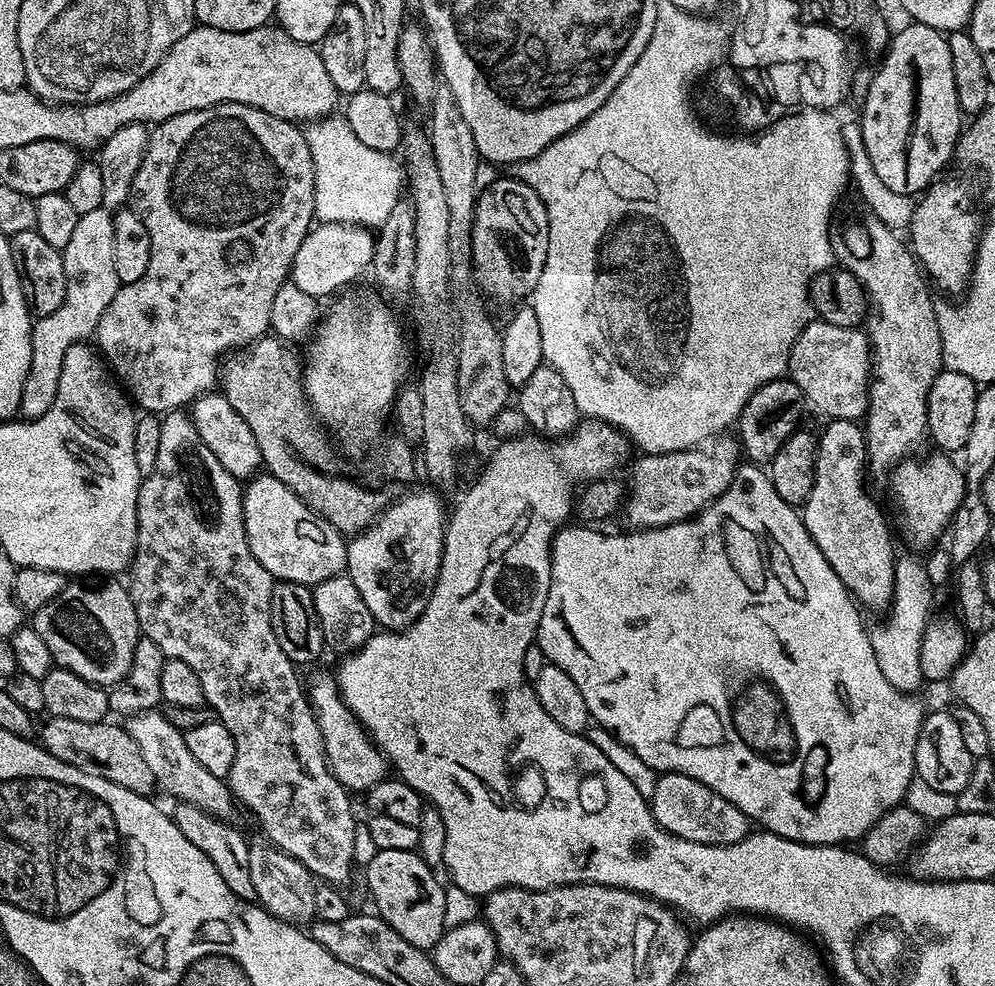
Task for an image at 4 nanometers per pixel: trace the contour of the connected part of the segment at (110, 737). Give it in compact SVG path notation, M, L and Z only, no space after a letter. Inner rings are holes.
M48 716L45 724L38 728L38 743L54 758L66 762L70 766L78 766L78 770L86 774L95 774L98 778L106 778L106 782L114 782L126 790L134 790L134 794L151 797L156 788L154 774L150 774L150 766L142 758L138 750L138 742L130 738L127 727L109 722L74 722L74 718L58 718Z

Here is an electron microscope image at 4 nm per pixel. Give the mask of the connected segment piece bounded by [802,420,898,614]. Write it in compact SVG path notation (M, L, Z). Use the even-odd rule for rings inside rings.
M828 420L816 442L814 486L802 505L802 519L814 546L830 562L830 570L846 586L861 609L887 613L892 607L898 552L892 549L888 526L864 485L868 441L855 420Z

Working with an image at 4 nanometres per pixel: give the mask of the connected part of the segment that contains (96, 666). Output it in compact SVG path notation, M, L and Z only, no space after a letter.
M108 578L105 584L100 584L97 588L87 588L84 582L65 583L62 594L46 606L42 606L31 617L31 627L38 630L39 636L46 641L46 646L50 649L52 663L57 668L65 668L78 678L86 678L86 682L99 684L101 686L111 686L117 684L119 680L130 670L130 662L134 658L134 646L142 639L138 614L134 610L134 602L130 598L127 587L120 584L119 579Z

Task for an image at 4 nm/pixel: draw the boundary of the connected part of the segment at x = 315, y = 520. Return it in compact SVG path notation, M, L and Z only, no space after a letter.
M257 474L247 481L242 495L250 550L276 580L314 586L345 571L348 563L345 537L334 526L330 526L330 522L307 508L302 498L290 490L290 486L282 486L282 482L273 476Z

